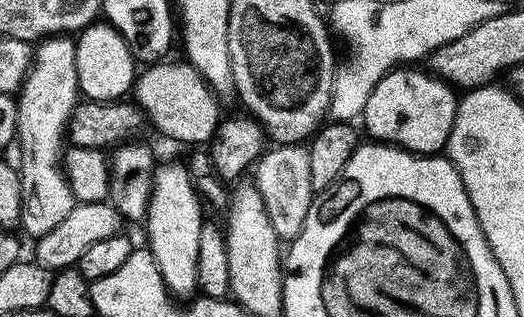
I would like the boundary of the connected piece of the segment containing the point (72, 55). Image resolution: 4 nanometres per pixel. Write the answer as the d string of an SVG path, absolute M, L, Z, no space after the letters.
M51 36L43 38L33 47L32 65L22 81L21 90L17 91L18 104L18 132L16 146L22 149L22 162L20 161L20 173L22 175L22 221L21 229L26 229L34 240L43 238L68 212L72 212L75 206L74 193L70 182L66 179L64 169L64 145L67 141L67 126L73 116L75 107L80 102L78 89L78 77L76 76L76 48L75 39L70 36Z

